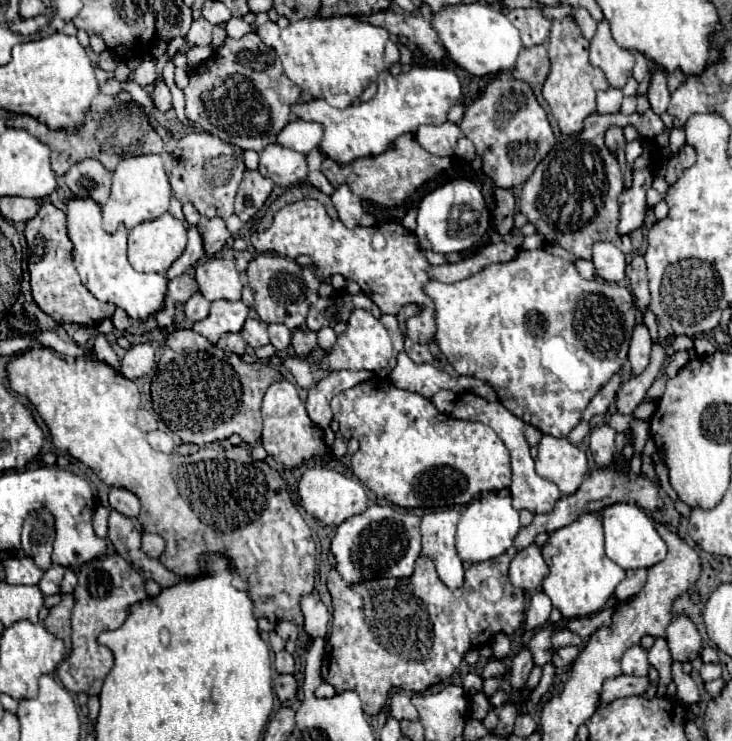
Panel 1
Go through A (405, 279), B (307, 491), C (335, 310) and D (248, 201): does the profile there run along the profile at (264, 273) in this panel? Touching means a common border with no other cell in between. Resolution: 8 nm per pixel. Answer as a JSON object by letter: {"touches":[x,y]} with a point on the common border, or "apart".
{"A":{"touches":[275,253]},"B":"apart","C":{"touches":[309,309]},"D":"apart"}

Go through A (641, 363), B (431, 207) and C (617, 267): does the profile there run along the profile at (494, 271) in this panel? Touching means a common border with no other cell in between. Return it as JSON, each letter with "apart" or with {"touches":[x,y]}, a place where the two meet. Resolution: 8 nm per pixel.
{"A":{"touches":[629,344]},"B":"apart","C":{"touches":[609,281]}}

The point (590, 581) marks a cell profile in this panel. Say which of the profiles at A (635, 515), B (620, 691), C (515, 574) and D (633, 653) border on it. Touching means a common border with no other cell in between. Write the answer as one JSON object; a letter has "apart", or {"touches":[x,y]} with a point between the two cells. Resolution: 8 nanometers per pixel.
{"A":{"touches":[605,551]},"B":"apart","C":{"touches":[546,565]},"D":"apart"}

